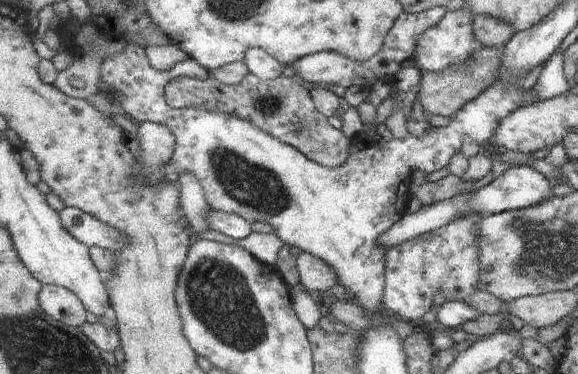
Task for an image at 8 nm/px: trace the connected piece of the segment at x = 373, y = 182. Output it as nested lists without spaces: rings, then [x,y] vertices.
[[[129,42],[124,53],[114,55],[114,57],[108,57],[108,59],[104,61],[104,65],[102,65],[102,79],[104,82],[108,83],[114,91],[116,91],[115,96],[116,99],[118,99],[118,103],[120,103],[120,107],[124,109],[125,115],[136,125],[146,121],[156,122],[160,125],[165,125],[166,127],[171,128],[171,130],[176,133],[175,136],[177,137],[177,144],[175,147],[175,157],[172,162],[172,167],[175,169],[178,176],[184,175],[184,173],[194,173],[194,175],[198,177],[198,181],[200,181],[200,185],[202,185],[202,189],[204,189],[204,193],[206,194],[206,201],[208,201],[211,207],[214,207],[216,211],[240,215],[250,224],[256,221],[267,223],[274,229],[274,235],[281,236],[280,240],[282,240],[283,244],[292,245],[299,248],[302,252],[310,253],[317,259],[322,260],[324,264],[327,264],[328,267],[331,268],[331,271],[335,272],[335,275],[338,276],[338,283],[336,284],[342,287],[345,294],[349,296],[347,301],[358,305],[362,310],[367,310],[370,314],[377,314],[380,320],[384,320],[385,316],[389,313],[382,304],[383,262],[385,259],[385,249],[379,242],[379,239],[385,232],[390,230],[390,227],[394,225],[398,219],[401,219],[402,215],[405,214],[405,207],[410,195],[408,191],[408,180],[412,173],[412,169],[416,169],[416,171],[427,169],[432,172],[440,170],[448,163],[448,160],[459,151],[460,145],[462,145],[462,139],[464,139],[464,137],[468,137],[472,143],[478,145],[484,143],[485,141],[491,141],[492,133],[494,133],[494,129],[498,127],[500,120],[504,119],[506,115],[510,115],[512,111],[522,106],[522,93],[526,93],[526,89],[536,83],[536,79],[538,79],[538,75],[540,75],[540,69],[542,69],[542,67],[544,67],[544,63],[542,63],[540,67],[532,67],[532,71],[524,71],[524,75],[518,75],[514,81],[496,81],[494,85],[489,85],[474,99],[471,99],[468,103],[464,103],[464,105],[460,108],[460,111],[456,111],[452,117],[449,117],[450,120],[448,121],[448,125],[440,127],[432,124],[432,127],[428,127],[428,129],[426,129],[420,137],[414,137],[413,135],[408,134],[404,137],[404,139],[402,139],[402,141],[394,138],[388,139],[388,141],[378,140],[376,145],[364,145],[364,143],[362,143],[362,147],[358,147],[358,139],[353,137],[352,139],[349,139],[350,145],[348,147],[345,161],[341,165],[334,168],[326,168],[318,163],[315,163],[314,160],[306,157],[306,155],[304,155],[302,151],[296,149],[296,147],[290,146],[290,144],[282,143],[282,141],[280,141],[280,139],[276,139],[274,135],[264,133],[264,131],[262,131],[260,127],[256,127],[254,123],[250,123],[250,121],[246,121],[246,119],[240,119],[240,117],[236,117],[236,115],[226,115],[226,113],[222,113],[222,111],[218,111],[218,109],[216,109],[216,111],[202,111],[202,109],[196,109],[196,107],[174,107],[173,103],[169,102],[165,96],[166,86],[170,83],[170,81],[179,77],[208,79],[209,71],[204,69],[204,67],[202,67],[202,65],[200,65],[200,63],[198,63],[198,61],[194,58],[181,61],[178,65],[171,67],[169,70],[158,71],[158,69],[152,67],[152,63],[147,55],[146,47]]]

